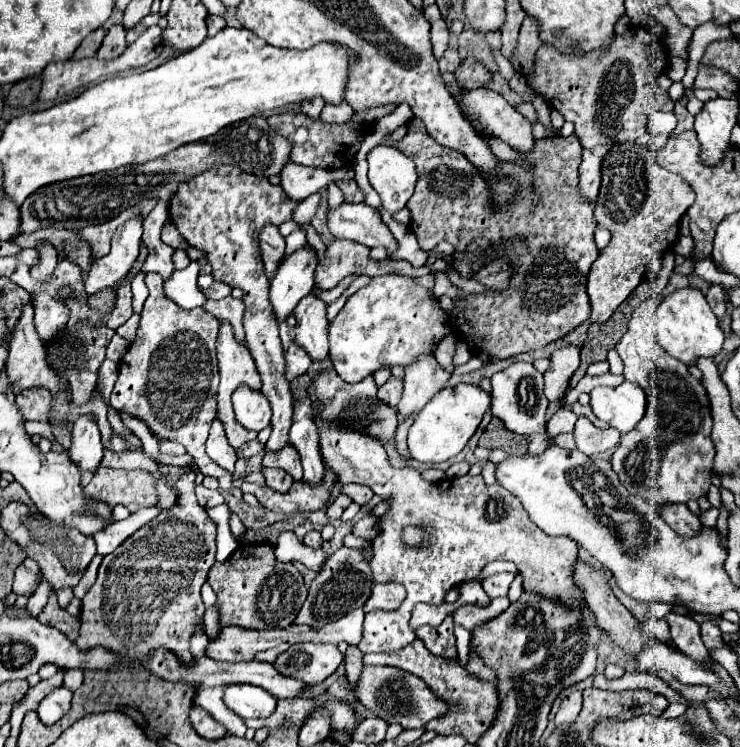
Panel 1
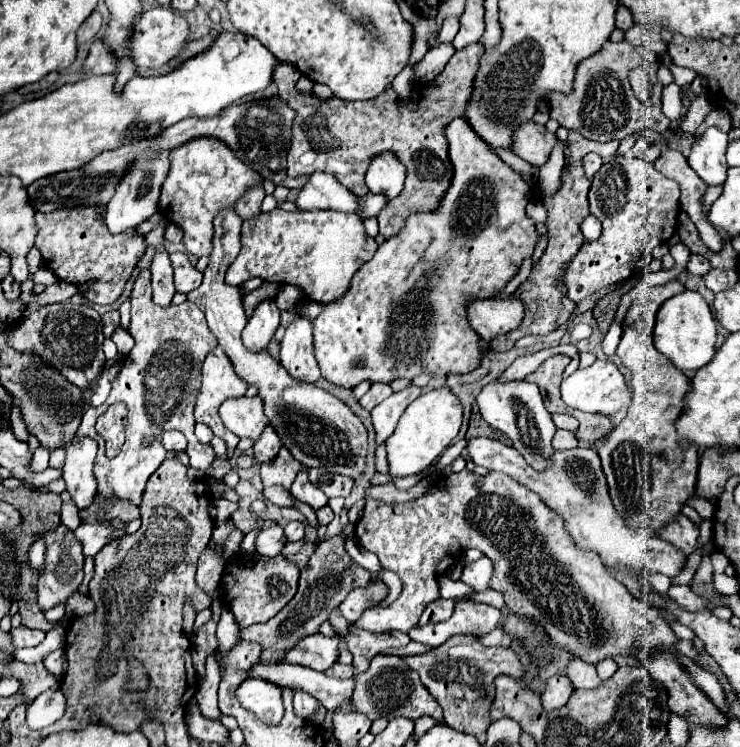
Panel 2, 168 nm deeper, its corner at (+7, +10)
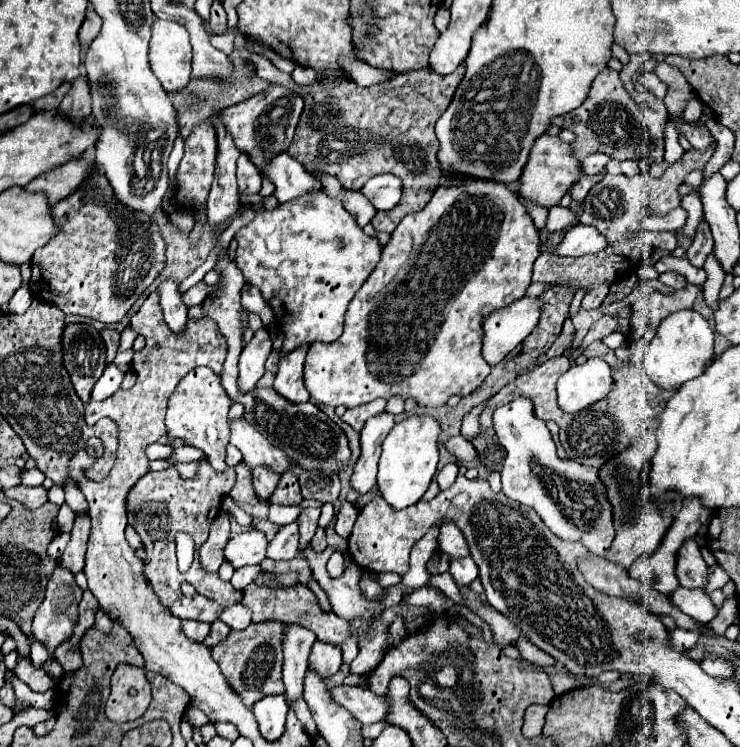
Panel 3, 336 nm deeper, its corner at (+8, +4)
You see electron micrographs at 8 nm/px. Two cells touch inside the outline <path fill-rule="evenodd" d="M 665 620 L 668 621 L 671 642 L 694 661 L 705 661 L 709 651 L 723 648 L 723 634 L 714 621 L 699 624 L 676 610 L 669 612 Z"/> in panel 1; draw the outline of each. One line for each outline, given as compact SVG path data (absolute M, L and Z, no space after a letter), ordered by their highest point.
M673 610L665 616L668 621L671 642L678 646L681 653L694 661L705 661L709 657L707 646L701 637L700 624Z
M707 621L700 624L701 637L708 651L723 648L723 634L714 621Z

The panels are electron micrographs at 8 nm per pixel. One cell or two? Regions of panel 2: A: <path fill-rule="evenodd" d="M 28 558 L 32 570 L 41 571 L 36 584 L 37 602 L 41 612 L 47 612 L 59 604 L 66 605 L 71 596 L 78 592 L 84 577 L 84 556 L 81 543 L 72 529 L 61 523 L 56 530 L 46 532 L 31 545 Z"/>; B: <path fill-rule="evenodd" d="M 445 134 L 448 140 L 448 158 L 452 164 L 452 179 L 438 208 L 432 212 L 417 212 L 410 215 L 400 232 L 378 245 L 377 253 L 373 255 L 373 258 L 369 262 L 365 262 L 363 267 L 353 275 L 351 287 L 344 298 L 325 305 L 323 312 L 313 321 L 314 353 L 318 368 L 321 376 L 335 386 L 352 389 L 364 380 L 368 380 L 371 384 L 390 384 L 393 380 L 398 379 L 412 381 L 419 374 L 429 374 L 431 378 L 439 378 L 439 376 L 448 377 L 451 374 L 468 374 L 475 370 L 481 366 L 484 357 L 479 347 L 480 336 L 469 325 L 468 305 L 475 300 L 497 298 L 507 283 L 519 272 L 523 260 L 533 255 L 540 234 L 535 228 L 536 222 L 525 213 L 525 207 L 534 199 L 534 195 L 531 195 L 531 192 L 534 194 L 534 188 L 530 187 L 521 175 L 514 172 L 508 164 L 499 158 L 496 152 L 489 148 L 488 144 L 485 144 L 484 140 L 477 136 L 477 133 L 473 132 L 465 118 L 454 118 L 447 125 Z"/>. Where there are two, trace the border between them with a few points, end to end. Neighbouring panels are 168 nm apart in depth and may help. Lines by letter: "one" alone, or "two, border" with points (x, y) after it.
A: two, border (39, 539), (45, 545), (45, 559), (41, 571)
B: one

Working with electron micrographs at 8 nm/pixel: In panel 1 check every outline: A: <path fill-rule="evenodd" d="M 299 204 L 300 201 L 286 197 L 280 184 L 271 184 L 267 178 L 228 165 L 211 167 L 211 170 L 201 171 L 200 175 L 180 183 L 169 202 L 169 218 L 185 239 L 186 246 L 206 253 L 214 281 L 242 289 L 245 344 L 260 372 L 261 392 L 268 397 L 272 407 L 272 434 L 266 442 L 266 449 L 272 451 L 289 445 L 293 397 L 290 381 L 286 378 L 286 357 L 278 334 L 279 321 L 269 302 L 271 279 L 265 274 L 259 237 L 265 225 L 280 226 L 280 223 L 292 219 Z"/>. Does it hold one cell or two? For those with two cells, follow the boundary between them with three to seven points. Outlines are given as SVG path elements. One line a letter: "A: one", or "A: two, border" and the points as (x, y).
A: one

